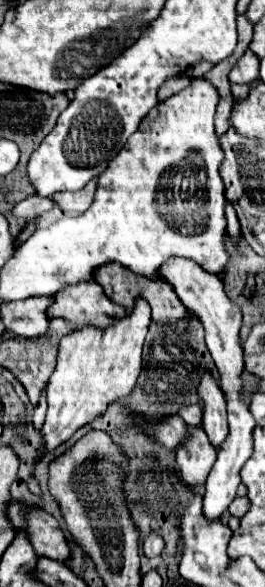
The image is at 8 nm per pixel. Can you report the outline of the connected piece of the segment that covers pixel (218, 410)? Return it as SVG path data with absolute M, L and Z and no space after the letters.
M205 373L199 383L199 395L203 399L203 431L207 433L213 447L221 447L223 439L229 435L227 427L227 411L225 411L225 395L219 389L217 381Z

